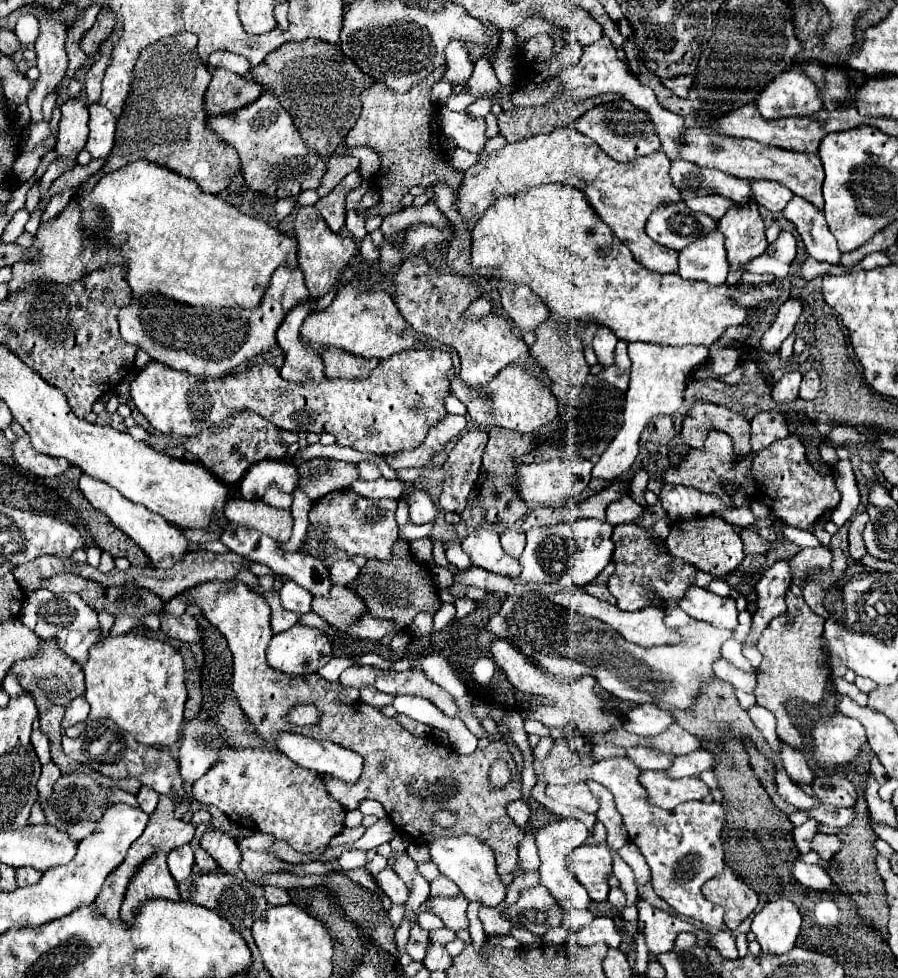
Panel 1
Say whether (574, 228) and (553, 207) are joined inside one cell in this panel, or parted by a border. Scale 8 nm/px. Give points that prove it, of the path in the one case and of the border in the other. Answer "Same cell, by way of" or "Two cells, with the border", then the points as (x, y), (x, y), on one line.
Same cell, by way of (565, 219)

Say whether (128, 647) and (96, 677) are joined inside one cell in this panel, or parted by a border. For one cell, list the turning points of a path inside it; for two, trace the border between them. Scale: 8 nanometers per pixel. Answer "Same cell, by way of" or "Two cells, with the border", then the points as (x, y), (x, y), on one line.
Same cell, by way of (110, 660)

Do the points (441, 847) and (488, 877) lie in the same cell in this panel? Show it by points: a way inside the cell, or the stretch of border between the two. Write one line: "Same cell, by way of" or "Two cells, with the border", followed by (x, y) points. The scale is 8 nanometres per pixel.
Same cell, by way of (450, 856), (483, 864)

